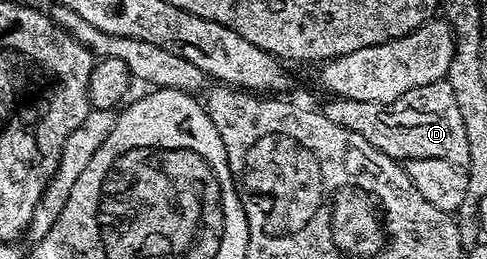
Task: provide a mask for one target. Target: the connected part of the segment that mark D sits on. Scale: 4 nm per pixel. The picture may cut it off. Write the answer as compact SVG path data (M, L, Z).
M445 79L408 89L408 93L396 97L396 101L391 103L352 101L337 97L329 101L331 103L324 107L328 121L344 125L344 129L352 129L352 133L360 133L364 141L368 141L388 157L399 161L436 157L440 161L452 161L461 167L465 167L468 161L464 117L460 117L452 85Z

